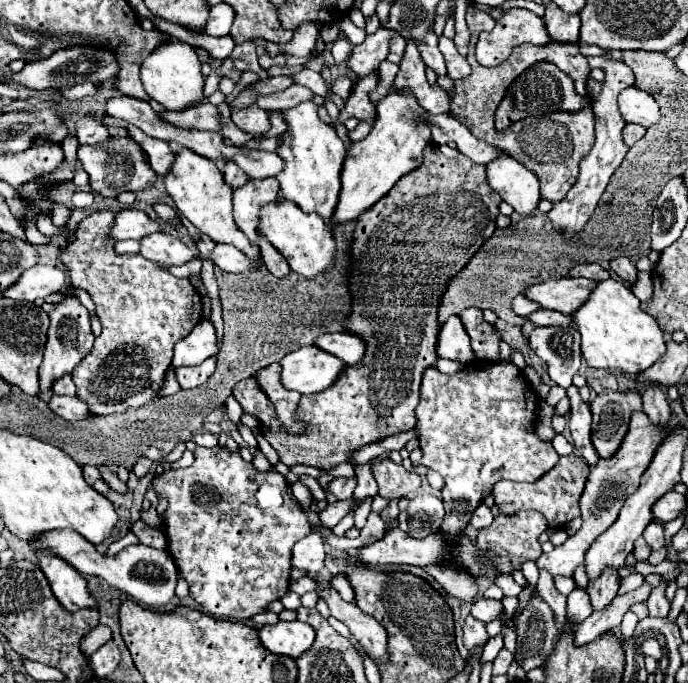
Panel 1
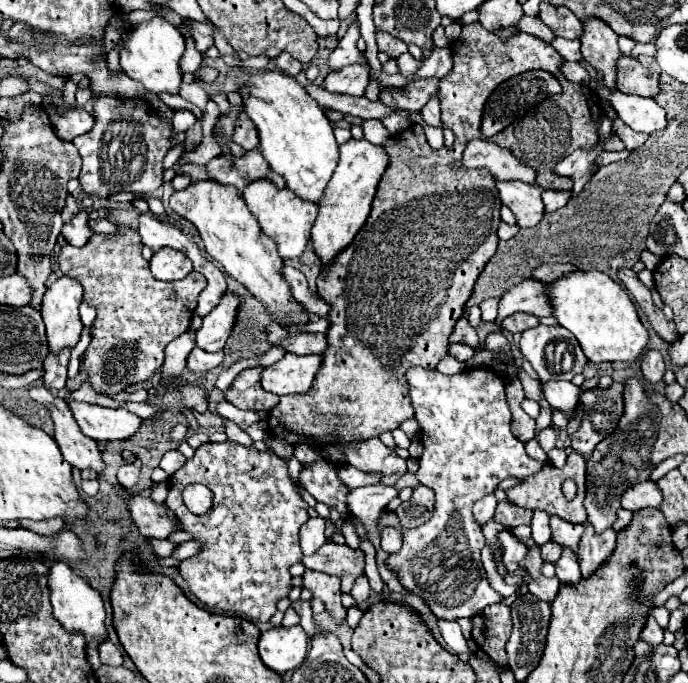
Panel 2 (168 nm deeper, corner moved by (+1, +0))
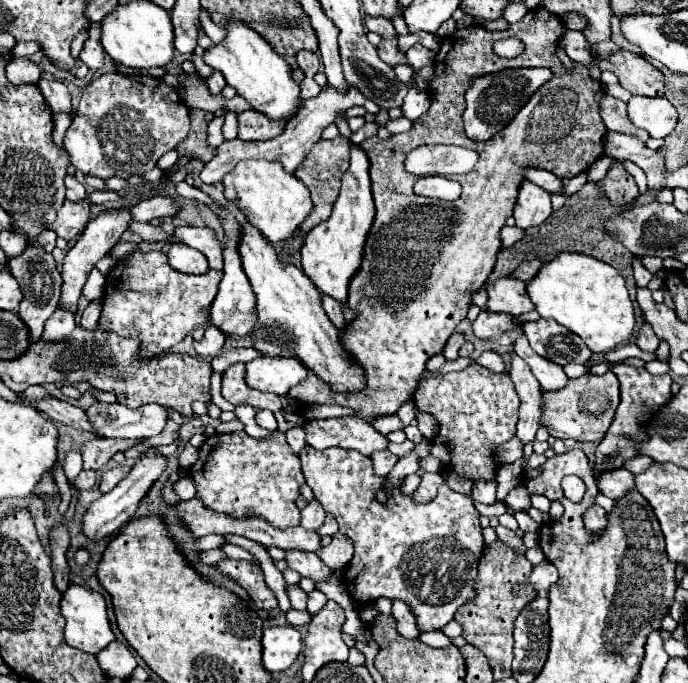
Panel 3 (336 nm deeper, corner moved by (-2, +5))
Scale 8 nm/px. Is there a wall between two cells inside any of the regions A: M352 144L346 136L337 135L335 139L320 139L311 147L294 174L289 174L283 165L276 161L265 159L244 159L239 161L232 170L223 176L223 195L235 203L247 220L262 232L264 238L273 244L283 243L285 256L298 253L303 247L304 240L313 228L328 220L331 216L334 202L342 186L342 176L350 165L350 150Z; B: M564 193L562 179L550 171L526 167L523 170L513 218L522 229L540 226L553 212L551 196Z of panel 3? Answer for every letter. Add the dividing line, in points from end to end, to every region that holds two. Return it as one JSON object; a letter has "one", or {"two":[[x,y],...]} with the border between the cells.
{"A":{"two":[[294,174],[307,188],[312,208],[301,223],[296,234],[283,243]]},"B":{"two":[[523,179],[526,178],[537,183],[552,194]]}}

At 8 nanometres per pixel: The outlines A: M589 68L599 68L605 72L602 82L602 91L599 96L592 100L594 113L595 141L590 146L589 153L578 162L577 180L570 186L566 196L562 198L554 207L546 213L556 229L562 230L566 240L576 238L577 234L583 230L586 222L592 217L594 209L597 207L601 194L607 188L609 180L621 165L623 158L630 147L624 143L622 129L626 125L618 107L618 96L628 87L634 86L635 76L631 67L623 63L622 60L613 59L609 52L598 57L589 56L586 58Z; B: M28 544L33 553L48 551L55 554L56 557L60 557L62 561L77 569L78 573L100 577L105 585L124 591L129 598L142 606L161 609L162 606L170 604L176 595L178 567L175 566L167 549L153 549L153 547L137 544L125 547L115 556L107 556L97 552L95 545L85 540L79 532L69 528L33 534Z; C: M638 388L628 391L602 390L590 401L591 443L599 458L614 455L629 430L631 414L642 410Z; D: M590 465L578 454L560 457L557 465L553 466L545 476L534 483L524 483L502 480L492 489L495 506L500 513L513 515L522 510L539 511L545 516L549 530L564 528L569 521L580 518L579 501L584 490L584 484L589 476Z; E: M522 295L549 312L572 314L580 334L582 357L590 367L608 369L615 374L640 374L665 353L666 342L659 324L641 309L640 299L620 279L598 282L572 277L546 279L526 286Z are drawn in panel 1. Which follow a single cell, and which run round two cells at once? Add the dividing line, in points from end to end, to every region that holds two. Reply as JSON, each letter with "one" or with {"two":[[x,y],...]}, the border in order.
{"A":"one","B":"one","C":"one","D":"one","E":{"two":[[596,282],[584,302],[572,314]]}}

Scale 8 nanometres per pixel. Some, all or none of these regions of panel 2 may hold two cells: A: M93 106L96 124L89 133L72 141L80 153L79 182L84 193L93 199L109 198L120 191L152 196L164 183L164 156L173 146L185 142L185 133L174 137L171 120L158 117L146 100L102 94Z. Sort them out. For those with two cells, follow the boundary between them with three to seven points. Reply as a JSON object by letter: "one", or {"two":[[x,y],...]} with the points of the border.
{"A":"one"}

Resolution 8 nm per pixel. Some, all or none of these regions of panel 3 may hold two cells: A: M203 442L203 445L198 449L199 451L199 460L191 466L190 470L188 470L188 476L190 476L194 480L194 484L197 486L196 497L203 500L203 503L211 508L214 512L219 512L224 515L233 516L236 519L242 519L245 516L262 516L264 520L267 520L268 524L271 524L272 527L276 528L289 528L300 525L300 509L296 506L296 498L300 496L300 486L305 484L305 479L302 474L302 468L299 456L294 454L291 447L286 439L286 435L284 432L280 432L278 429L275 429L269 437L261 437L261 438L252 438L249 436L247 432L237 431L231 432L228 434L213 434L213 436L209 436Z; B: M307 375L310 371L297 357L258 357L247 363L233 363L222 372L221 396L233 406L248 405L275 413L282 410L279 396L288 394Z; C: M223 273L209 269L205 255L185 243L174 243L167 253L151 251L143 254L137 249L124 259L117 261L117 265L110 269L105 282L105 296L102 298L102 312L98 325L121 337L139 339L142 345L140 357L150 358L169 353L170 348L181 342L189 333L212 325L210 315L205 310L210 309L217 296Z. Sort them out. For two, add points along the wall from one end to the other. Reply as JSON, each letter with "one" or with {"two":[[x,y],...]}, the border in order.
{"A":"one","B":{"two":[[245,363],[244,381],[248,385],[259,391],[277,393],[279,395]]},"C":{"two":[[166,253],[168,263],[176,271],[199,274],[209,269]]}}

